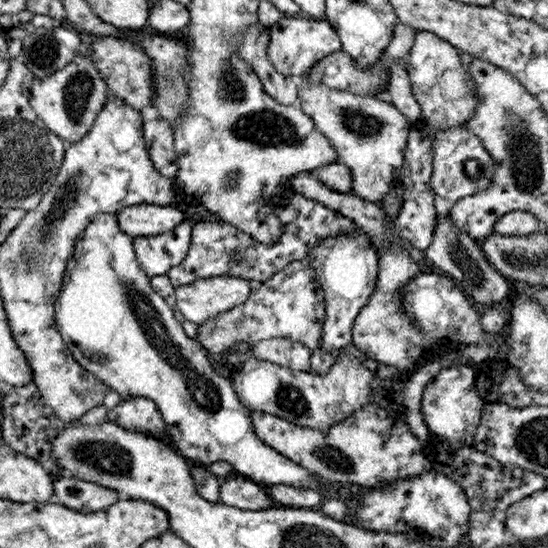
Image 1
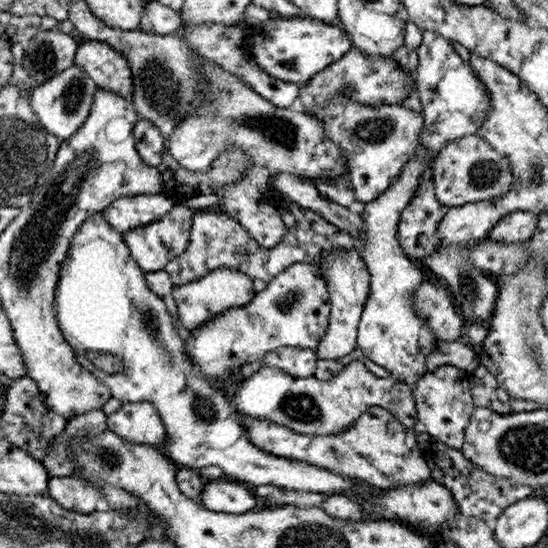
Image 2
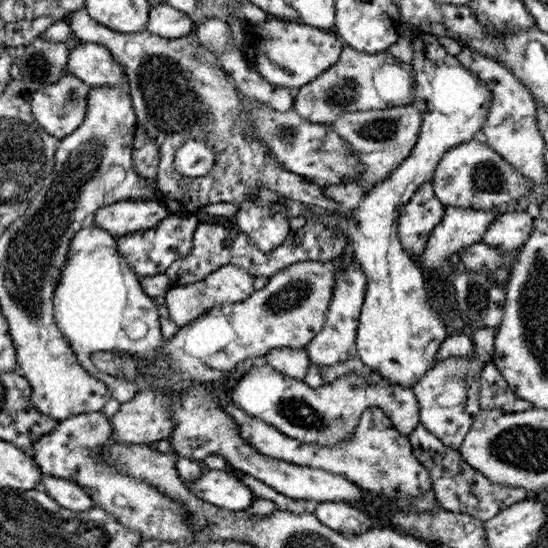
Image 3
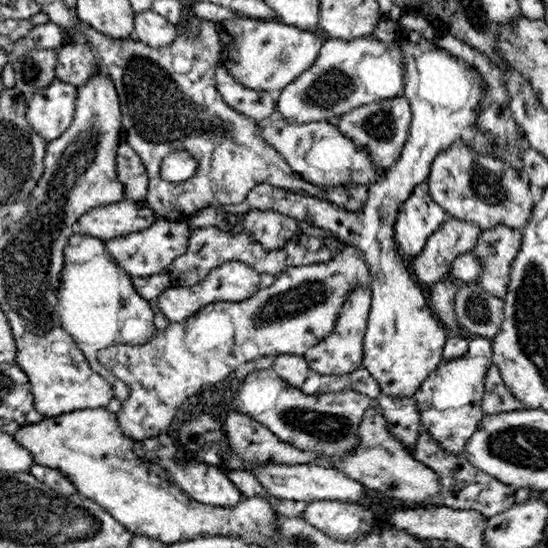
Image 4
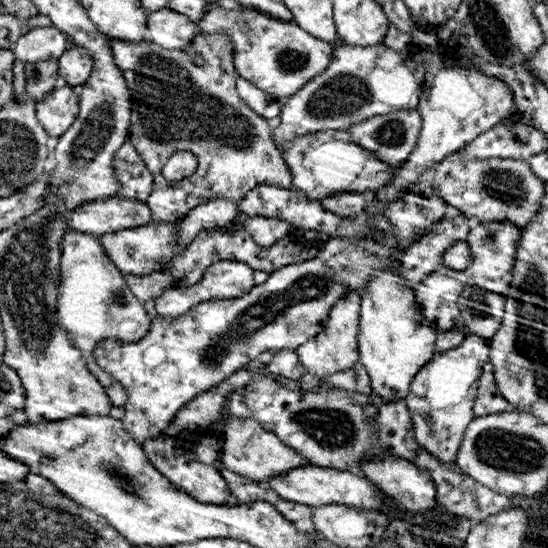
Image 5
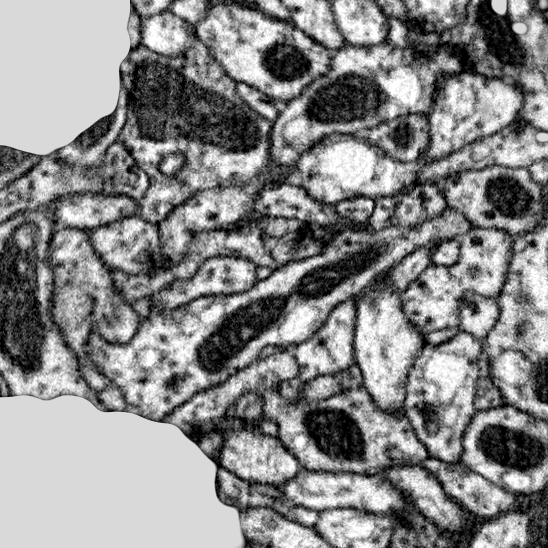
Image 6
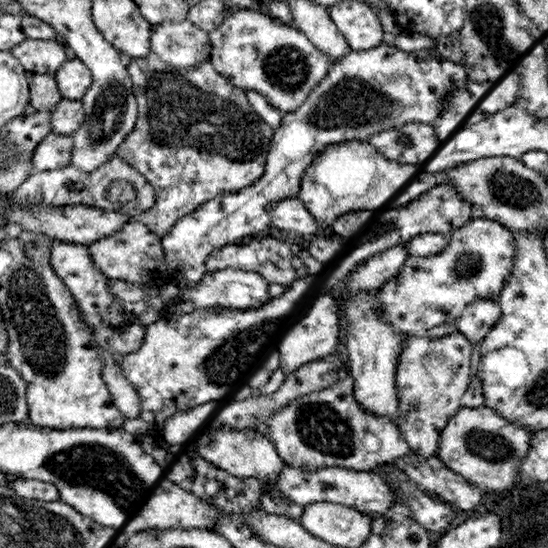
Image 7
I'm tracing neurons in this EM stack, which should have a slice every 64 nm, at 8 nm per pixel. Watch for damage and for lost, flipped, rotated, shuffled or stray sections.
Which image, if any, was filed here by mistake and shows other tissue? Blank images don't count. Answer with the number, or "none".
none

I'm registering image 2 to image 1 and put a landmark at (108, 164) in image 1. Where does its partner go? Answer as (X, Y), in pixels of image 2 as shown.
(103, 160)

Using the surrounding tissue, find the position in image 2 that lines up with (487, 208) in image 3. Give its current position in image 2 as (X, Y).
(486, 206)

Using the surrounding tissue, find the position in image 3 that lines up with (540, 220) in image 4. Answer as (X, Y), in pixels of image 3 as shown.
(545, 210)

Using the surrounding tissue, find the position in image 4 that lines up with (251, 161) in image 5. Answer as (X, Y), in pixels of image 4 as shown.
(246, 160)

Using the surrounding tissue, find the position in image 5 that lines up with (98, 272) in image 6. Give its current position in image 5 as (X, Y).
(103, 275)

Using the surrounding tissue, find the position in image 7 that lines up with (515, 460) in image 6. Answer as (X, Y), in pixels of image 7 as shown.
(498, 457)

